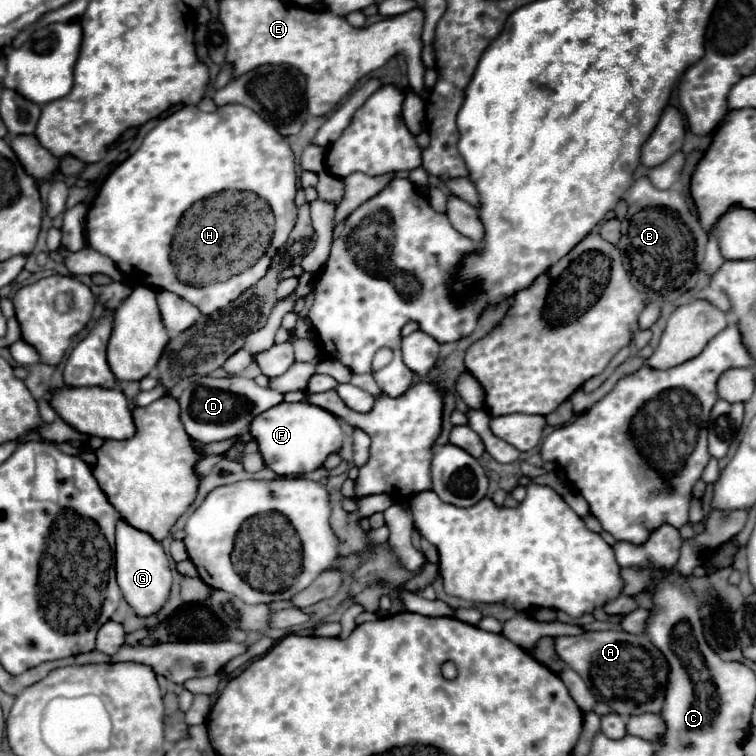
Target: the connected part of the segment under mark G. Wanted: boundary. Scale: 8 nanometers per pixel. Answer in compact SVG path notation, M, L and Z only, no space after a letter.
M118 520L116 526L116 582L124 594L124 600L140 618L156 614L166 604L172 586L172 570L162 544L122 520Z

